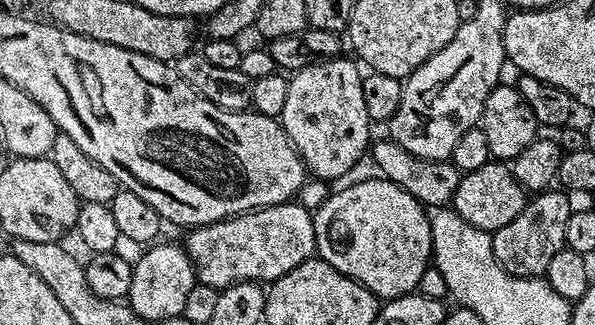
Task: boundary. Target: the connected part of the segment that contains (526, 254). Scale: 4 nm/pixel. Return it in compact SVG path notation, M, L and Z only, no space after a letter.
M547 190L531 195L524 210L520 210L520 214L516 214L516 218L508 222L508 226L500 226L500 230L492 233L494 257L508 274L527 278L545 277L552 258L566 247L564 229L568 226L568 218L572 211L569 200L571 197L565 191L554 191Z

